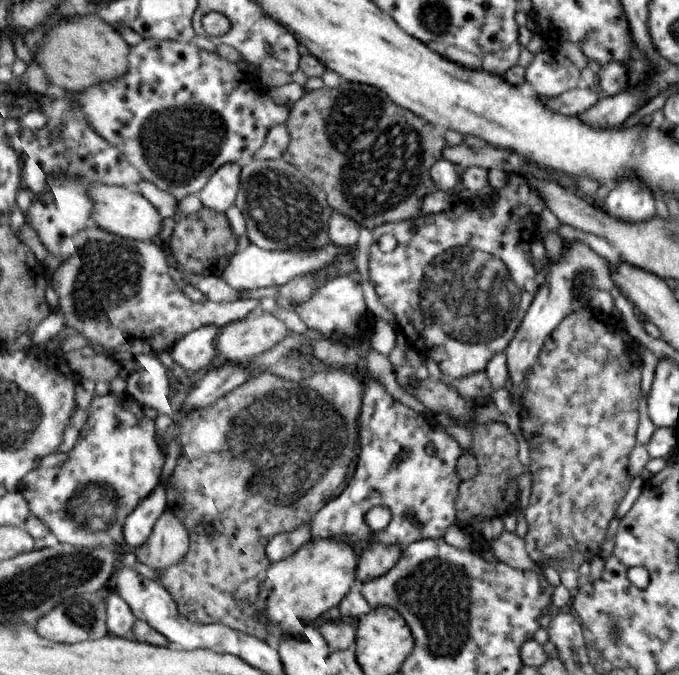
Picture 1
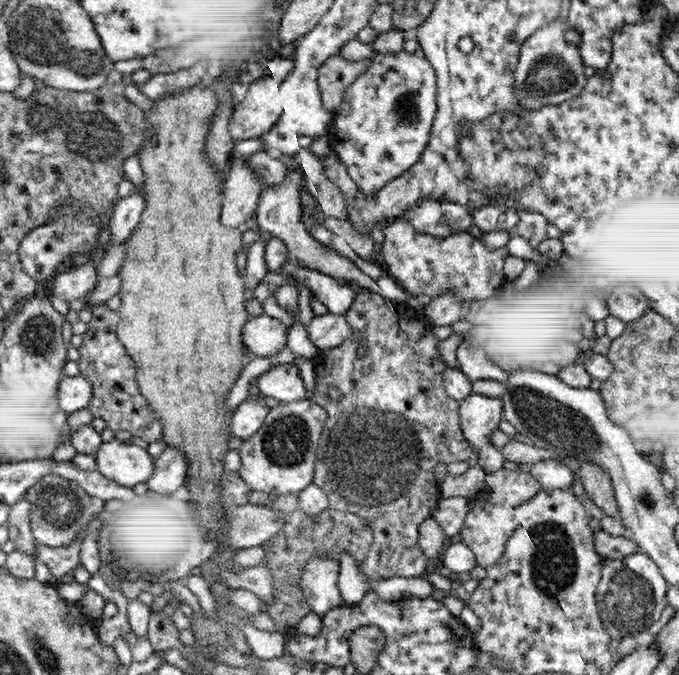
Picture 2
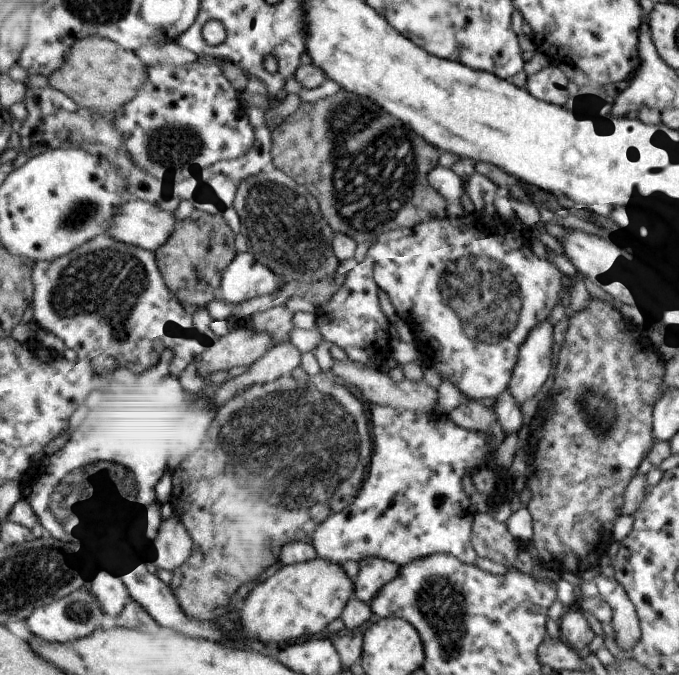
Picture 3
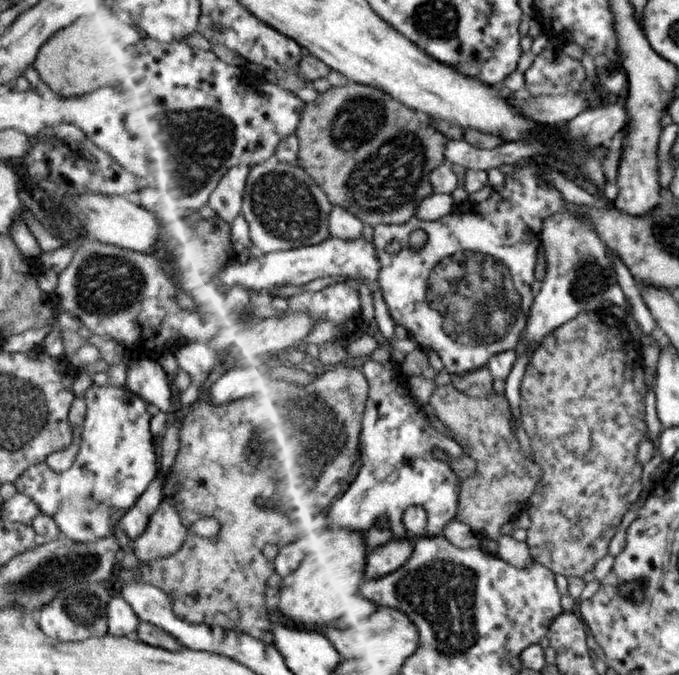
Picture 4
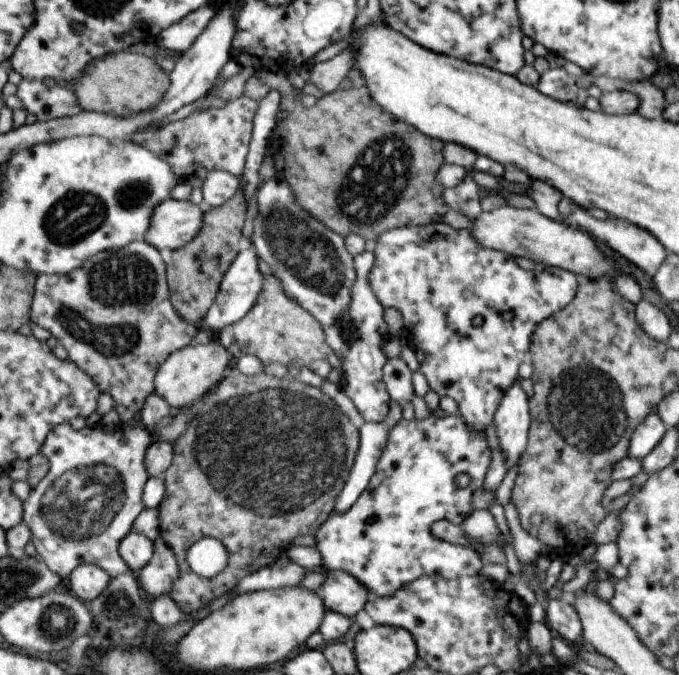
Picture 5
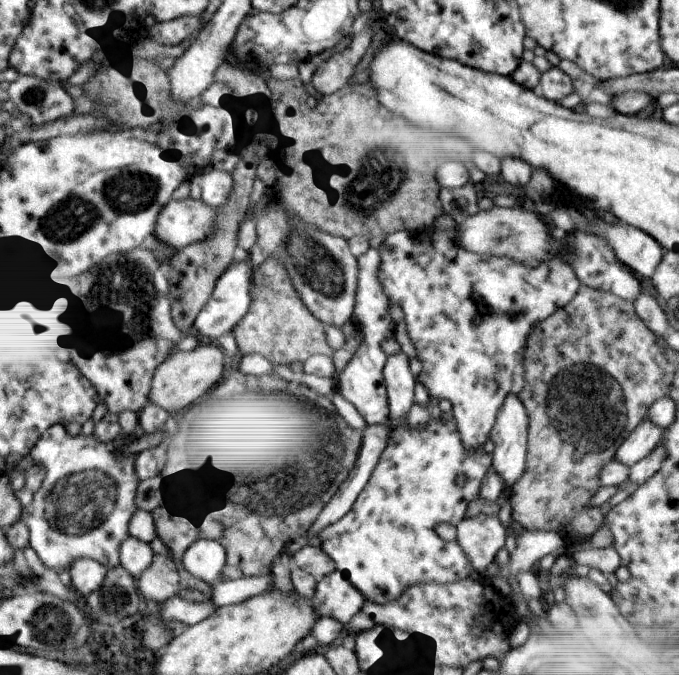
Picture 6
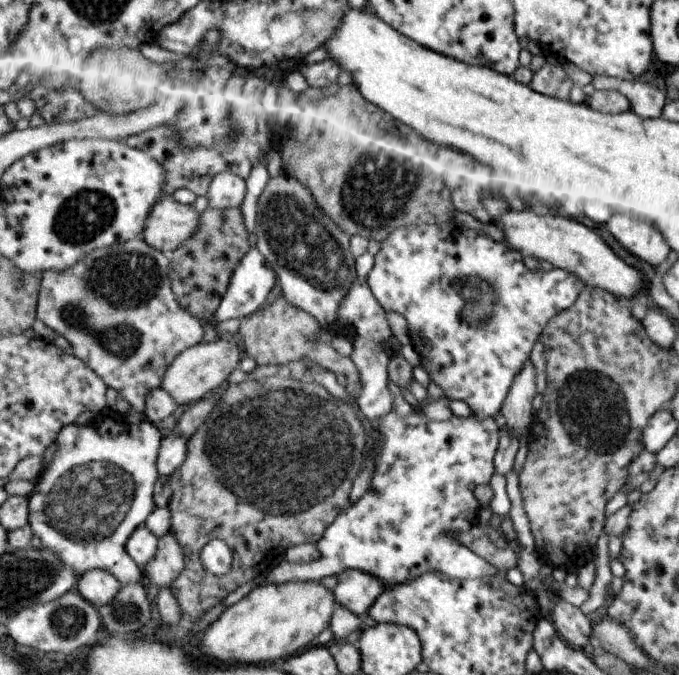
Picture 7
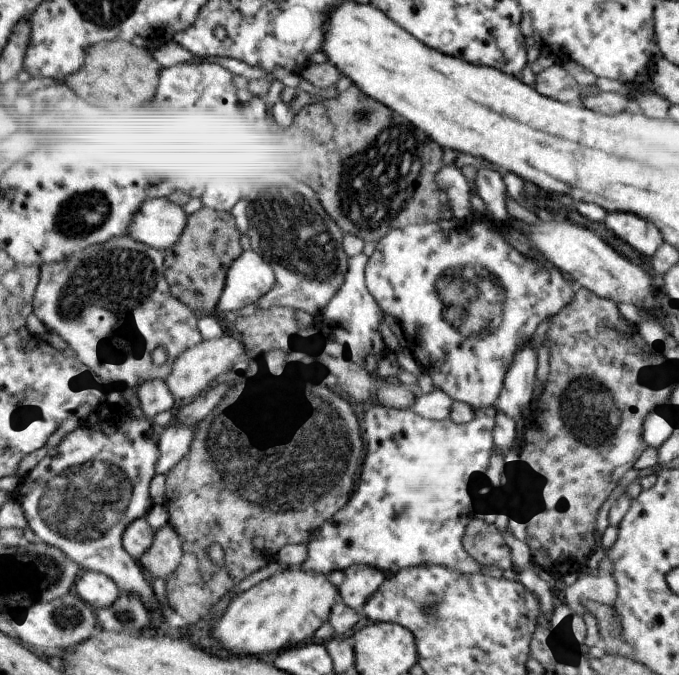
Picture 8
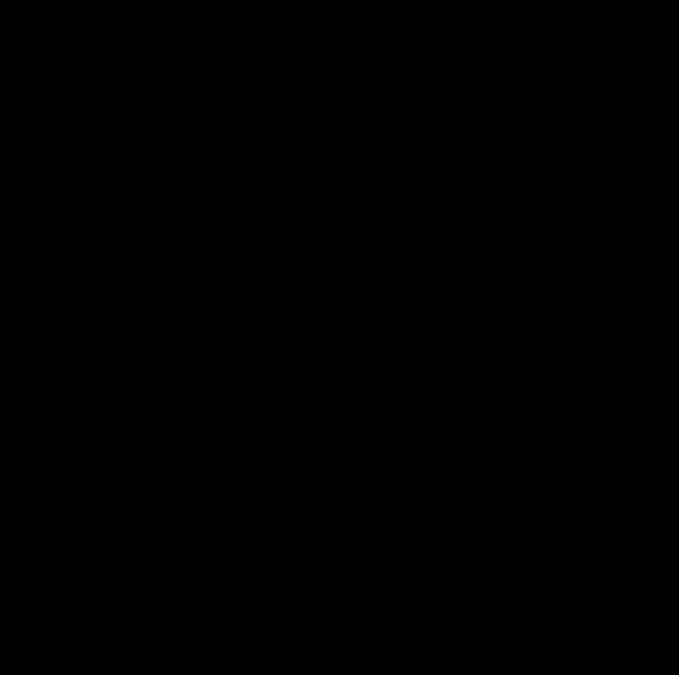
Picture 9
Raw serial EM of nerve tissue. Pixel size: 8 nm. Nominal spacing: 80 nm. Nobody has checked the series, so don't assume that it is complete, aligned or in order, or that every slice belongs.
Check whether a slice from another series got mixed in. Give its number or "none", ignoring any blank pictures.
2

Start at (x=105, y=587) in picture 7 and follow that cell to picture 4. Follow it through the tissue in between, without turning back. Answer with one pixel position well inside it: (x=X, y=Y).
(x=124, y=621)

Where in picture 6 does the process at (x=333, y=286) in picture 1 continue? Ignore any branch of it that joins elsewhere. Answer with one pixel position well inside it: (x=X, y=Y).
(x=364, y=384)

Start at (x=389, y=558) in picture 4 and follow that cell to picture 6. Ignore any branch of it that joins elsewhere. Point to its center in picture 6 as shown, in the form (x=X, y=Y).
(x=335, y=597)

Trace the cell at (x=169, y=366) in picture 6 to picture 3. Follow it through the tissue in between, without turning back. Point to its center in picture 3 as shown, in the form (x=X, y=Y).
(x=241, y=348)

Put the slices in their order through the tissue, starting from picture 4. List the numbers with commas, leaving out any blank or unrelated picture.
4, 1, 3, 8, 7, 5, 6

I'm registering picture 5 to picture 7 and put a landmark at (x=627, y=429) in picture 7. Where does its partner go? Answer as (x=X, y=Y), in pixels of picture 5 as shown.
(x=622, y=428)

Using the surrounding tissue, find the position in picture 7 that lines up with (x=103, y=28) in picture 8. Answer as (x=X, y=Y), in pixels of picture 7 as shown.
(x=98, y=27)

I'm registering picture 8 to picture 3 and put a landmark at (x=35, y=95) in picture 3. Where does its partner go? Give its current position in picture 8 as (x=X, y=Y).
(x=42, y=93)

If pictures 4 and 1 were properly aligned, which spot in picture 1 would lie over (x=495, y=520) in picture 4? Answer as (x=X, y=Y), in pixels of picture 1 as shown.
(x=492, y=517)

